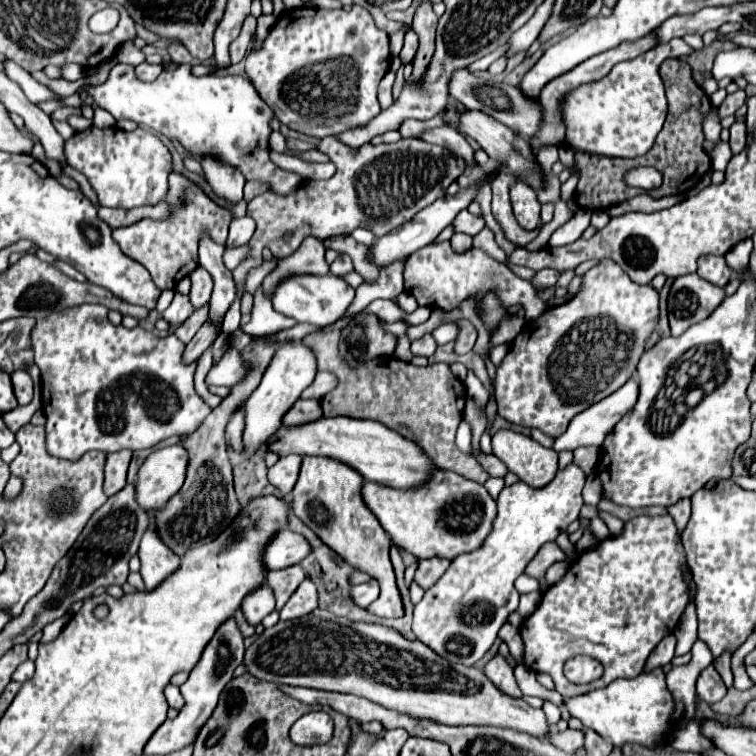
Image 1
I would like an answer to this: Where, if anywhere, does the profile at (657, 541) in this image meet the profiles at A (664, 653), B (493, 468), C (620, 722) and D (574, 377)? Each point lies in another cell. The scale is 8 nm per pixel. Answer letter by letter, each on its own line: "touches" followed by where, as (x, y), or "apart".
A: touches (654, 649)
B: apart
C: touches (604, 686)
D: apart

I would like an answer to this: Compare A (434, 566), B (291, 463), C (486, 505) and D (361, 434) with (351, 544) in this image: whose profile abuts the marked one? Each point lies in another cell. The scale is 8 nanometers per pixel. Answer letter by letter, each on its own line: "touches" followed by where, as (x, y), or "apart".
A: apart
B: touches (297, 478)
C: touches (373, 514)
D: touches (339, 461)

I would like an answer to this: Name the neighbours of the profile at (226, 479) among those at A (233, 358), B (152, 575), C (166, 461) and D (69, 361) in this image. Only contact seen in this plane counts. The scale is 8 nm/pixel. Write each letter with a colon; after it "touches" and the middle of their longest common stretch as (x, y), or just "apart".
A: touches (245, 365)
B: touches (160, 537)
C: touches (183, 480)
D: touches (201, 422)

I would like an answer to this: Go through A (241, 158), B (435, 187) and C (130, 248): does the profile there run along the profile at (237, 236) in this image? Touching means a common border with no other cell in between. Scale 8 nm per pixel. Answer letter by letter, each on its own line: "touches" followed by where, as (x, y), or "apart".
A: apart
B: touches (255, 226)
C: touches (227, 232)

